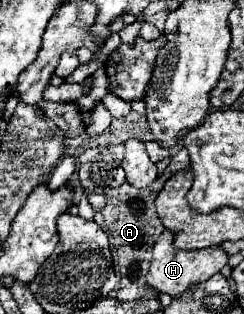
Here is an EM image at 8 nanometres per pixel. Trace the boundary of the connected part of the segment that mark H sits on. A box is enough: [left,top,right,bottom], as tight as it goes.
[147,230,227,298]

